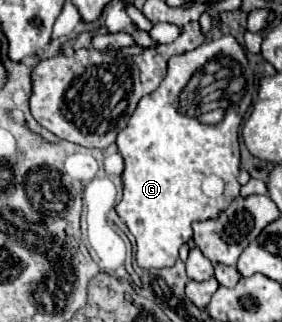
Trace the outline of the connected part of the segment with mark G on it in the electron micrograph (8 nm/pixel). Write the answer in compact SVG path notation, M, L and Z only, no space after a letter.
M221 35L193 51L171 57L161 85L139 101L125 131L117 135L125 169L121 175L123 197L115 209L137 241L135 259L141 269L173 267L179 259L179 247L193 237L191 223L217 219L239 197L239 125L253 101L253 89L253 71L243 47L233 35Z

